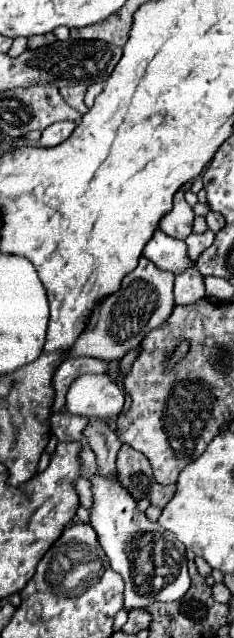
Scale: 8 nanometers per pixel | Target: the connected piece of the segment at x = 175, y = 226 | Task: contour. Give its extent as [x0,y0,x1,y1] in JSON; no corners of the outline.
[159,185,194,239]

